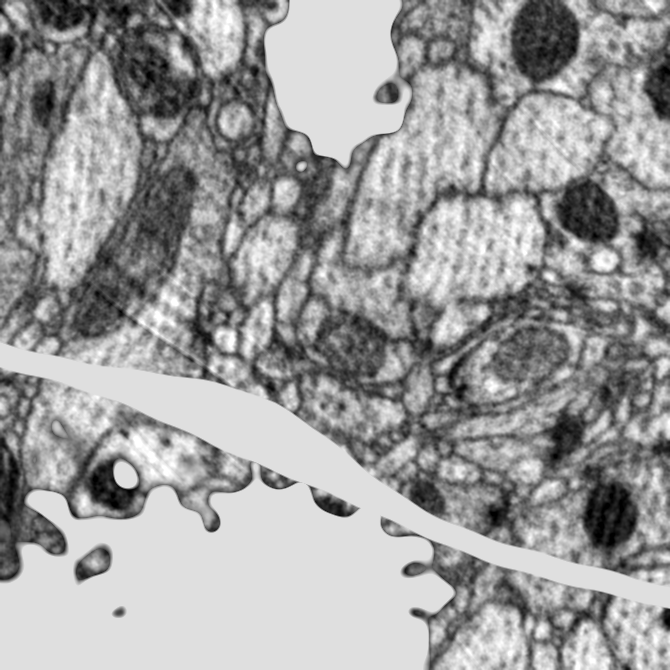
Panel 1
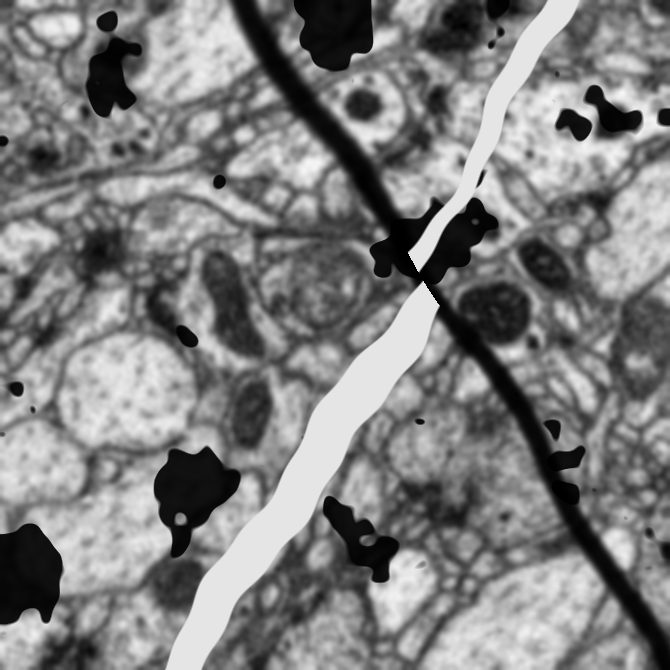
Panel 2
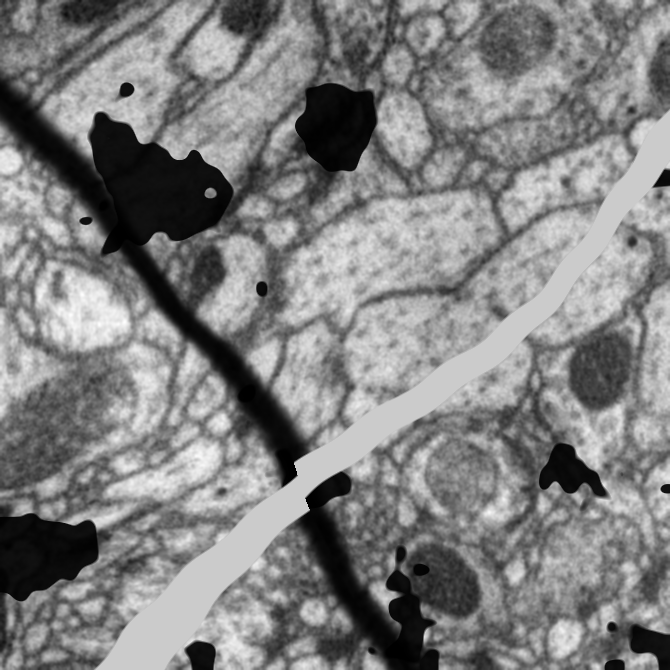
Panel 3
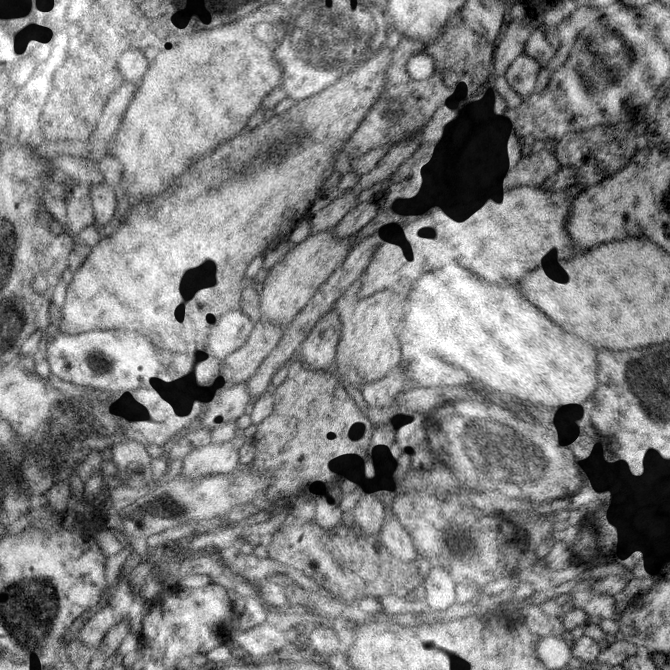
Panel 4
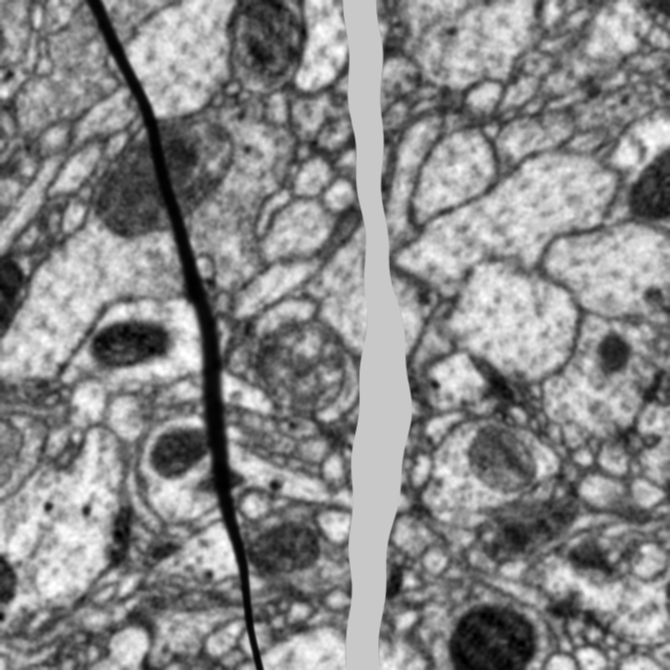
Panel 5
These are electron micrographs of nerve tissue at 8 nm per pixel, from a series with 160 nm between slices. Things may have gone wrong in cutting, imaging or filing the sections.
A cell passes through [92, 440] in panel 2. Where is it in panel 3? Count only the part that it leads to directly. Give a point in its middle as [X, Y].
[426, 343]

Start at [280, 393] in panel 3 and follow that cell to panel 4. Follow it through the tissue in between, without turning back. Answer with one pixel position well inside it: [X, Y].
[365, 349]

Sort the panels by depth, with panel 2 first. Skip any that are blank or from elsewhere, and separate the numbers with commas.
2, 5, 1, 4, 3

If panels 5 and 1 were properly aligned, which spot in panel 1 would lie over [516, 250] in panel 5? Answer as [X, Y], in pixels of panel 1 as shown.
[463, 158]

